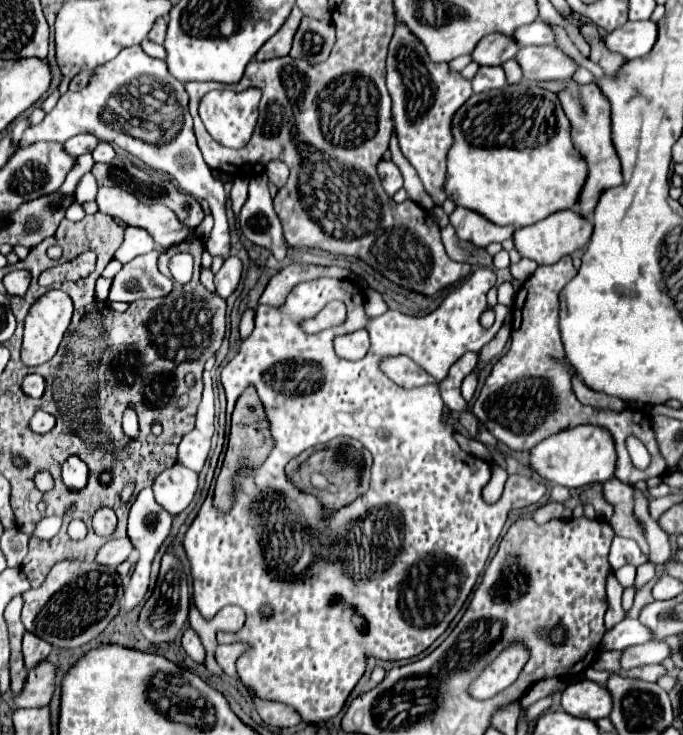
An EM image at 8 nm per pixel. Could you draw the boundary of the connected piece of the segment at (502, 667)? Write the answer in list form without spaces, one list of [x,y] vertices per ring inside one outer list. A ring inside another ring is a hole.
[[[512,646],[508,652],[500,654],[470,686],[470,694],[474,698],[490,698],[498,694],[502,688],[508,688],[520,674],[528,652],[524,646]]]

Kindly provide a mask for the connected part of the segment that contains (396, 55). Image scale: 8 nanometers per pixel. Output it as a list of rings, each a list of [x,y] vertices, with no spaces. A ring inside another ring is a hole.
[[[396,20],[394,36],[386,58],[386,84],[392,96],[392,118],[404,158],[416,168],[426,192],[436,204],[446,200],[446,158],[452,148],[452,118],[472,96],[472,84],[460,72],[452,72],[446,62],[432,62],[424,44]]]

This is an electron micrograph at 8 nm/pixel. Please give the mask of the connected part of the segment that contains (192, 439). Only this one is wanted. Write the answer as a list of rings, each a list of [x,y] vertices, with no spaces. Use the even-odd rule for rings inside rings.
[[[204,372],[204,394],[196,414],[196,428],[188,432],[178,444],[178,462],[194,472],[200,472],[210,450],[212,434],[214,434],[212,378],[210,378],[210,372]]]

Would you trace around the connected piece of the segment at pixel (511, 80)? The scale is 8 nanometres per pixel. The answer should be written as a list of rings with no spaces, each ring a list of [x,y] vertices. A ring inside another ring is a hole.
[[[508,60],[508,62],[504,62],[502,68],[504,68],[504,72],[506,72],[506,80],[508,80],[508,84],[518,84],[518,82],[522,80],[522,68],[520,68],[520,64],[518,64],[516,60]]]

